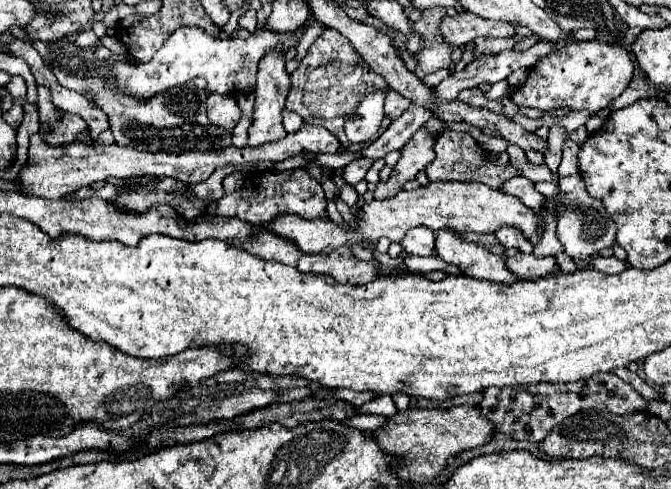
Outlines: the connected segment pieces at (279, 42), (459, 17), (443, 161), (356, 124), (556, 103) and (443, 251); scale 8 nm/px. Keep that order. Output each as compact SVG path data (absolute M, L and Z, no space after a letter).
M180 26L174 30L174 34L168 36L168 40L162 44L162 48L154 54L154 58L146 64L138 64L136 68L128 62L120 62L114 58L106 58L106 68L108 68L108 78L104 78L106 88L110 92L120 92L130 98L136 98L140 102L150 100L152 96L170 90L174 86L182 86L188 80L200 76L208 82L210 92L218 94L236 94L240 90L252 88L256 82L256 70L260 58L266 54L268 48L272 46L282 46L288 50L296 36L302 34L304 28L292 32L292 34L278 34L278 32L254 32L248 40L242 38L226 38L218 40L206 34L200 26Z
M458 12L456 16L444 16L440 22L442 38L456 48L464 48L476 38L508 38L516 36L518 22L490 22L478 18L472 12Z
M444 130L438 140L434 142L436 158L426 166L426 174L430 182L436 180L460 180L460 182L482 182L492 188L500 188L506 178L516 176L518 172L510 164L490 164L486 160L486 152L476 144L476 140L466 132L452 132Z
M376 92L360 102L354 118L346 120L344 132L352 144L370 142L378 132L382 118L384 118L384 92Z
M600 40L572 42L552 52L548 58L542 58L538 66L528 72L526 82L518 86L518 90L512 90L510 100L518 106L538 110L554 110L560 106L568 106L570 110L596 112L608 108L614 98L618 98L628 88L632 74L634 64L624 48Z
M450 228L436 232L436 254L444 262L458 266L462 274L470 278L502 284L512 284L516 280L516 276L506 268L504 258L490 254L478 244L458 238L458 232Z

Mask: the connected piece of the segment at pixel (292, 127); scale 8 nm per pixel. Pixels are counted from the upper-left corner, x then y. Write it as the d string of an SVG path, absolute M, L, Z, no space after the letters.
M286 109L282 112L283 126L287 133L292 133L298 130L303 124L304 119L294 112L290 112Z

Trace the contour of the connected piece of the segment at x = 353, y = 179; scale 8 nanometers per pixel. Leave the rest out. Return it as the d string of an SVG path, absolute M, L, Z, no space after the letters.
M356 160L356 162L346 164L346 166L342 168L342 178L346 180L346 184L354 186L354 184L358 184L358 182L366 176L370 164L372 164L372 160Z

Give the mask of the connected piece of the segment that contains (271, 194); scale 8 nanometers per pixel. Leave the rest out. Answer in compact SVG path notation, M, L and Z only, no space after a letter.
M304 170L268 172L266 176L254 176L248 184L244 184L244 190L220 198L214 210L214 214L218 216L238 216L254 226L260 226L260 222L274 220L274 216L280 212L302 214L304 218L316 218L320 214L326 216L326 200L320 182L310 178Z

